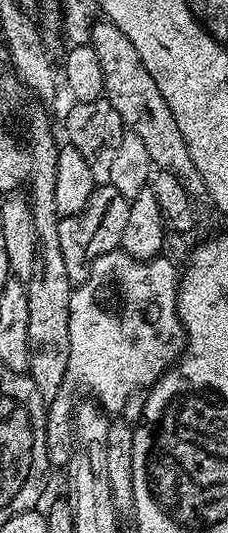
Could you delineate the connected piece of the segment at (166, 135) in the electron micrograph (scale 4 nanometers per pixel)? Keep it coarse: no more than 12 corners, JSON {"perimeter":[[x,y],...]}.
{"perimeter":[[97,21],[89,43],[104,99],[143,141],[154,168],[204,200],[159,85],[127,33]]}

